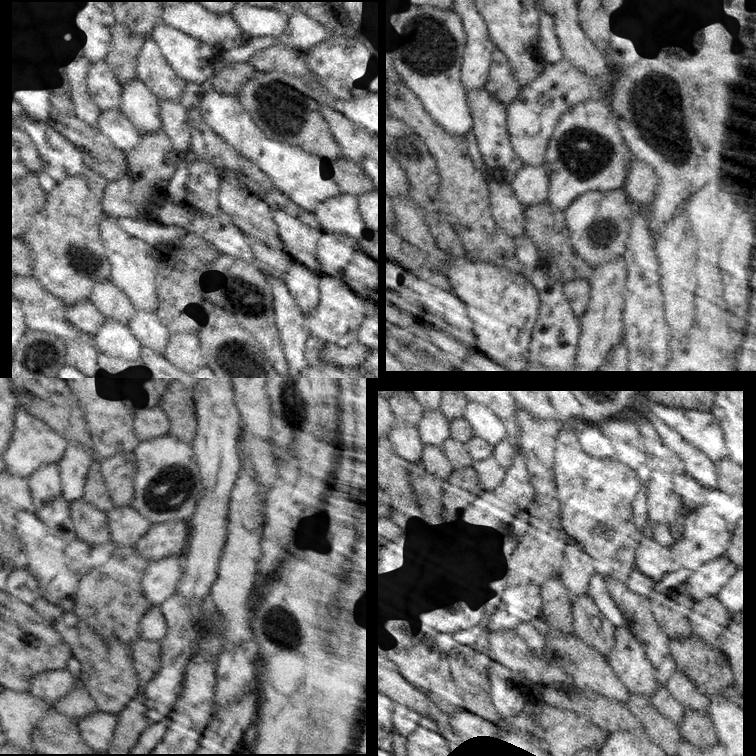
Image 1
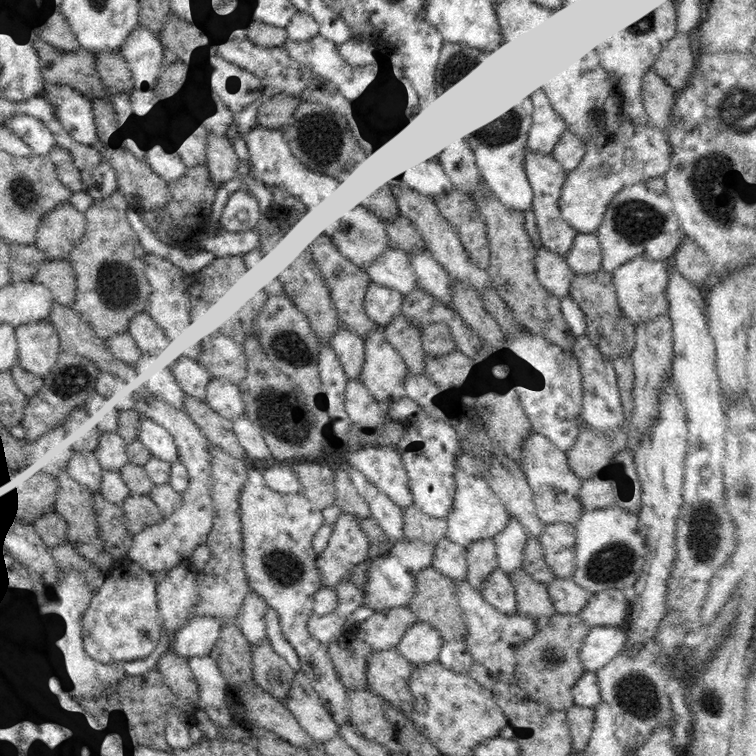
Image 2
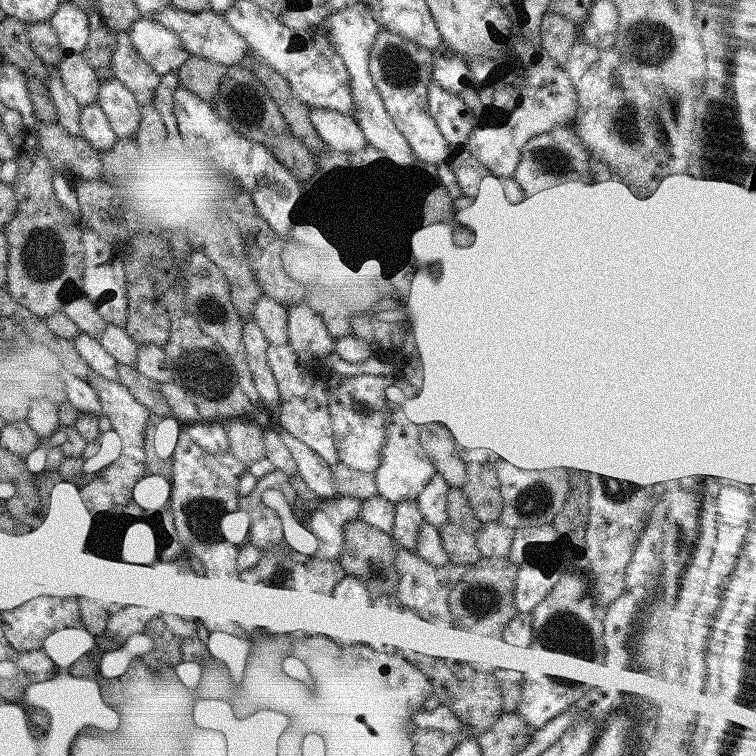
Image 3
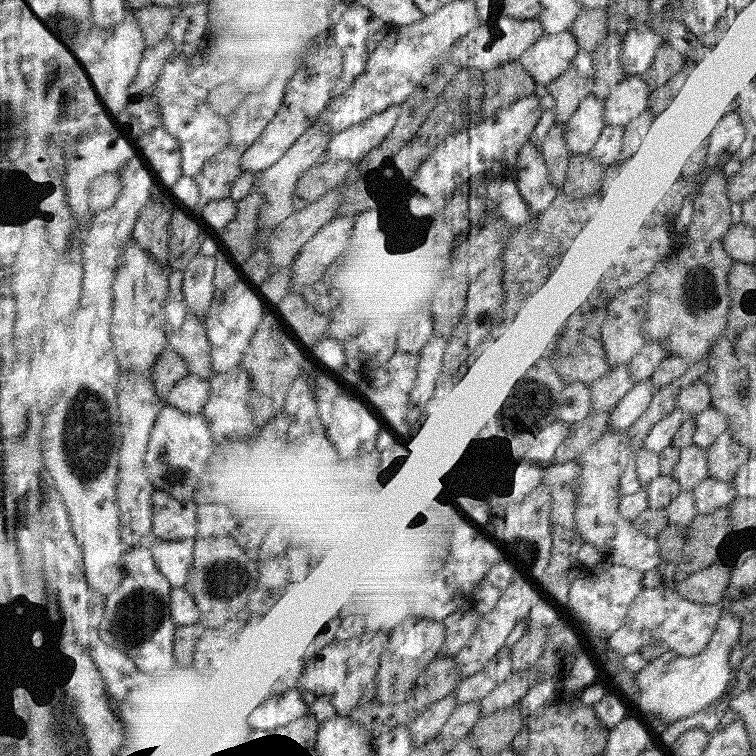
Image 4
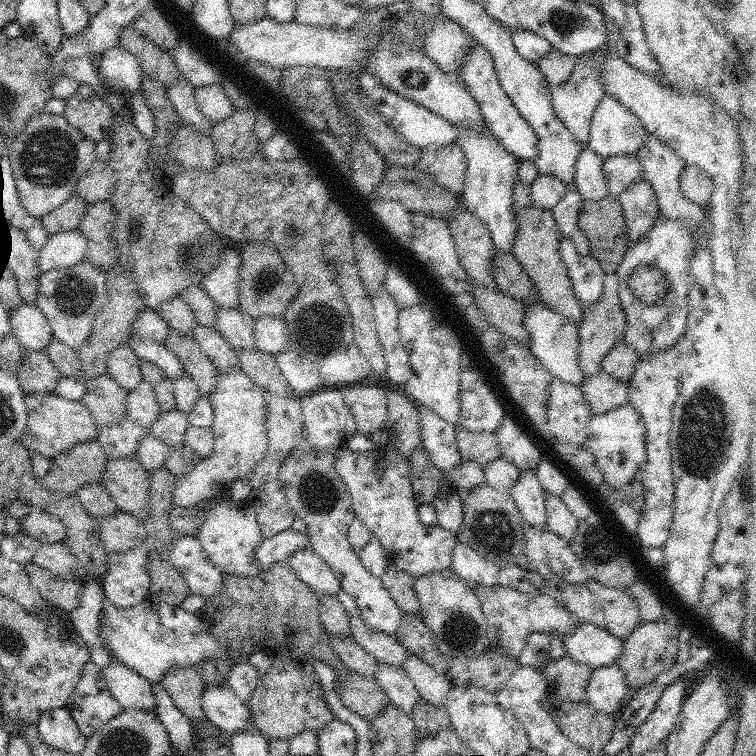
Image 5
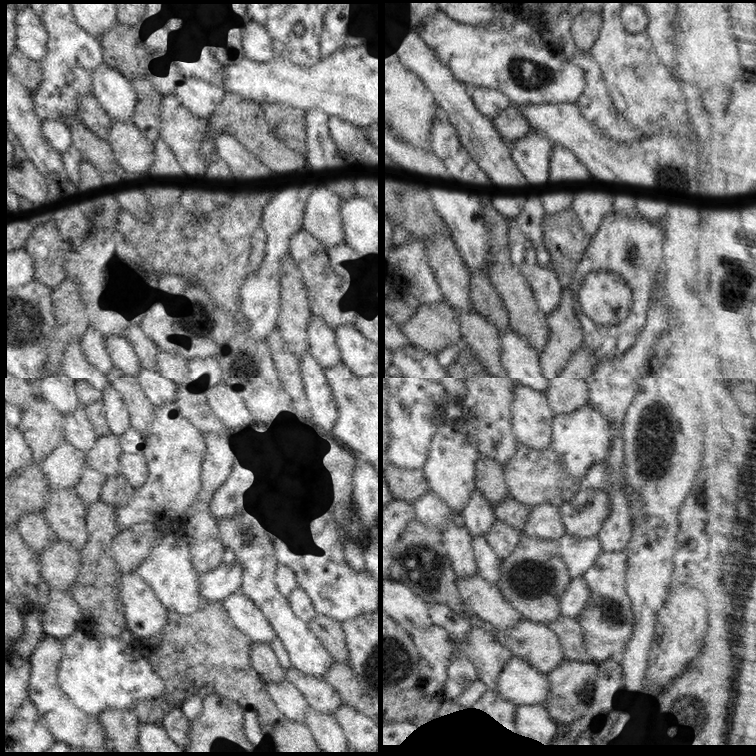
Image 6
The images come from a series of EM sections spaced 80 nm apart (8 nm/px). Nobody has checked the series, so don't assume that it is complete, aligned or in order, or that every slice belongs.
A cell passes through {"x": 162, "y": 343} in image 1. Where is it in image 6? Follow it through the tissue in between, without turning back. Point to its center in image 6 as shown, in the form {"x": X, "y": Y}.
{"x": 175, "y": 369}

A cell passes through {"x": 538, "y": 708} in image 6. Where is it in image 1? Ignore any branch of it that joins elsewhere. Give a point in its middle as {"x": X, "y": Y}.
{"x": 98, "y": 730}

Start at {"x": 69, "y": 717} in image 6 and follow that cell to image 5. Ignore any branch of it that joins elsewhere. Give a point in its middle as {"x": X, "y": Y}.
{"x": 130, "y": 690}

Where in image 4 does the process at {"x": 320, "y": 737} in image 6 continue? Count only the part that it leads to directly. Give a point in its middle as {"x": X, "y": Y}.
{"x": 458, "y": 724}

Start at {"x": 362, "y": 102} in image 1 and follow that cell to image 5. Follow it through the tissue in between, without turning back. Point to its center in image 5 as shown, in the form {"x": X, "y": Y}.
{"x": 418, "y": 126}

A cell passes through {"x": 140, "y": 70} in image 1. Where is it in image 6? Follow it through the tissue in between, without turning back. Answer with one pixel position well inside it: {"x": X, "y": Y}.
{"x": 184, "y": 134}

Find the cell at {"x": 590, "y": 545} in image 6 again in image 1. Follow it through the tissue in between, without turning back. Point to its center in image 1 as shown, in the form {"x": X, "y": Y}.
{"x": 160, "y": 583}

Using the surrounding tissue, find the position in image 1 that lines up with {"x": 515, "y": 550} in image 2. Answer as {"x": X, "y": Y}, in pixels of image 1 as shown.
{"x": 77, "y": 484}

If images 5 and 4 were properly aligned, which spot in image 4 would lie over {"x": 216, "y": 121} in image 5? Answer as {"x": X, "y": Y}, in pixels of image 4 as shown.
{"x": 600, "y": 168}

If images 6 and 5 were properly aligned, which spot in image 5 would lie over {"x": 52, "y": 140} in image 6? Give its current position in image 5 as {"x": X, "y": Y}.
{"x": 119, "y": 70}

